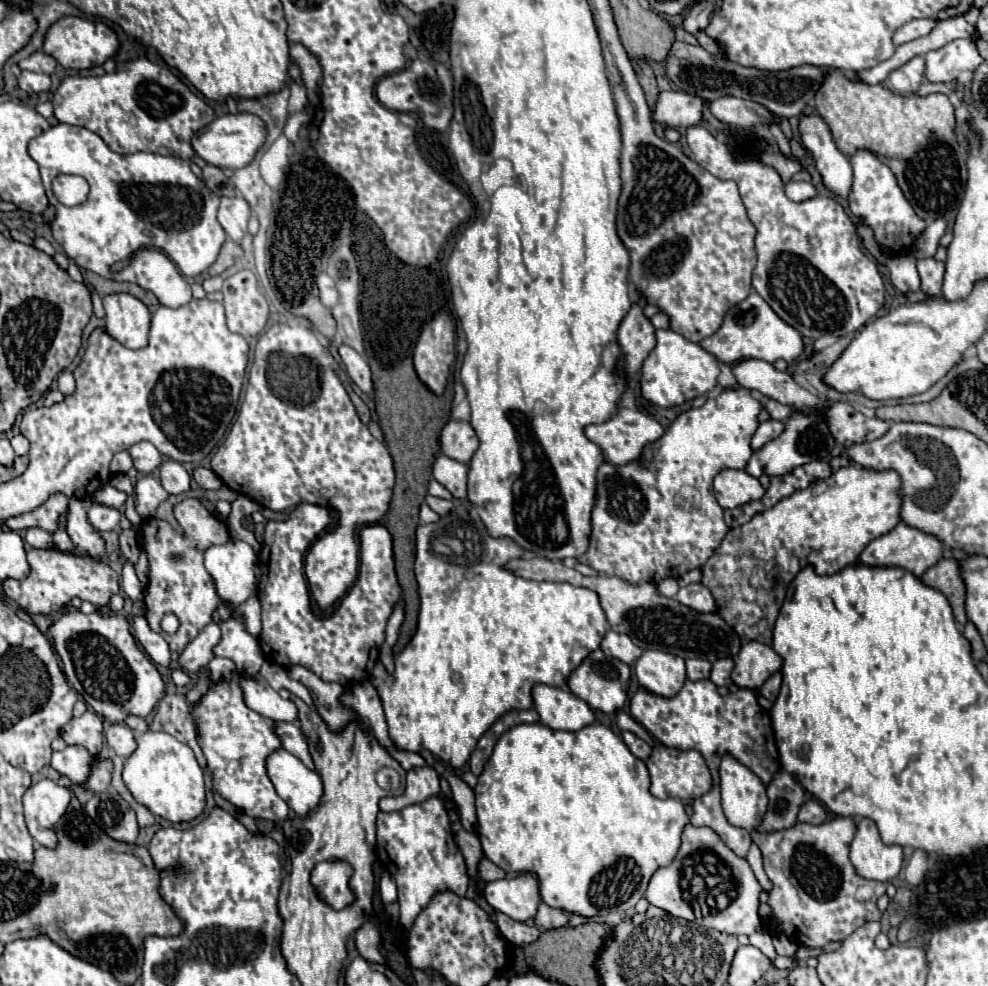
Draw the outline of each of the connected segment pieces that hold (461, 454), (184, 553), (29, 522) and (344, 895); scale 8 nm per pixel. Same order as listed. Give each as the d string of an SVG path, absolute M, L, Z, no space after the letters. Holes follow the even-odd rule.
M449 421L441 433L441 451L459 463L469 463L479 447L479 439L469 423Z
M185 499L175 505L175 517L183 527L183 535L165 521L145 521L143 523L143 549L149 555L149 583L147 583L147 621L153 631L157 631L171 647L171 651L181 653L189 641L193 641L209 623L213 623L213 613L223 599L215 589L213 577L203 565L203 553L209 545L225 545L231 537L217 517L213 517L199 499ZM165 613L175 613L181 621L181 627L175 635L161 631L159 623Z
M53 493L41 507L37 507L31 513L11 517L5 521L5 525L11 531L21 531L27 527L39 527L39 529L53 533L53 531L57 531L59 521L67 515L67 509L69 509L69 497L65 493Z
M323 861L311 871L311 885L317 897L333 909L345 909L355 901L355 893L349 885L353 867L347 861Z

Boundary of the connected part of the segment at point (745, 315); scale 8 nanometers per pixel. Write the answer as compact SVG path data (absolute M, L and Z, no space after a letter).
M753 291L747 299L743 299L741 303L737 303L727 311L721 329L713 333L709 339L703 339L701 347L713 353L721 365L733 367L743 359L761 359L767 363L785 359L787 363L793 363L803 351L803 341L799 331L793 331L793 327L783 323L773 313L773 309Z

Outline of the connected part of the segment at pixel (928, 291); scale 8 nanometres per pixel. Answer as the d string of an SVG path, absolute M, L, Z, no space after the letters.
M921 259L921 261L917 261L917 271L921 277L921 291L927 297L939 297L945 265L935 259Z

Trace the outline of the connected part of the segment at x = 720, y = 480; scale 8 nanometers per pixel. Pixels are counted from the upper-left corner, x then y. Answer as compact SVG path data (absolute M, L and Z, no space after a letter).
M725 469L713 481L715 499L723 509L735 509L749 501L757 501L763 497L763 487L757 479L747 475L745 471Z

